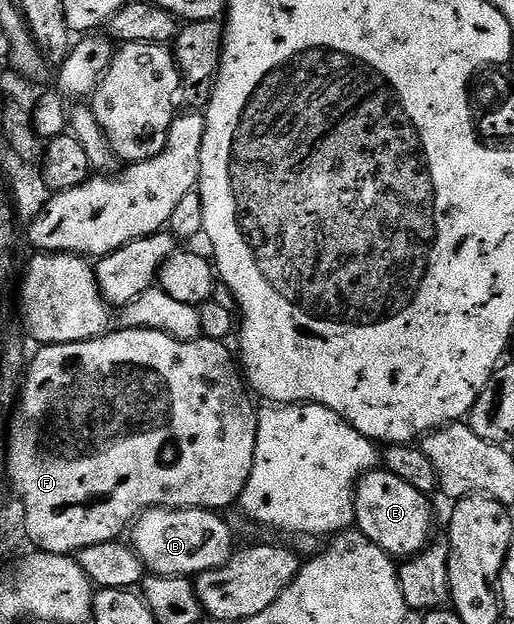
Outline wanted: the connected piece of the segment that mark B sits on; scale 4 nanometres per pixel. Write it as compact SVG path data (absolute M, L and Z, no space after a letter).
M157 506L145 510L131 527L130 545L153 574L186 578L218 569L232 557L236 544L229 526L211 510L174 510Z

